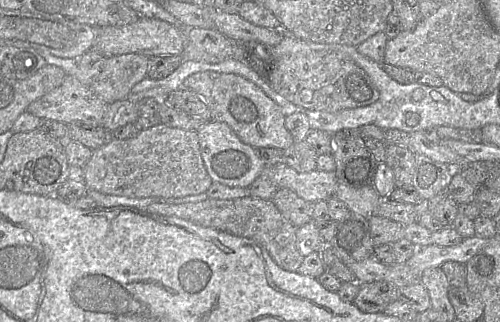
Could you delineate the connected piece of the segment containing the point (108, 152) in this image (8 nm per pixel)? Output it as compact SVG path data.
M162 123L140 130L132 138L114 138L93 150L91 159L83 169L88 189L135 198L197 195L206 193L213 183L201 157L197 131Z

